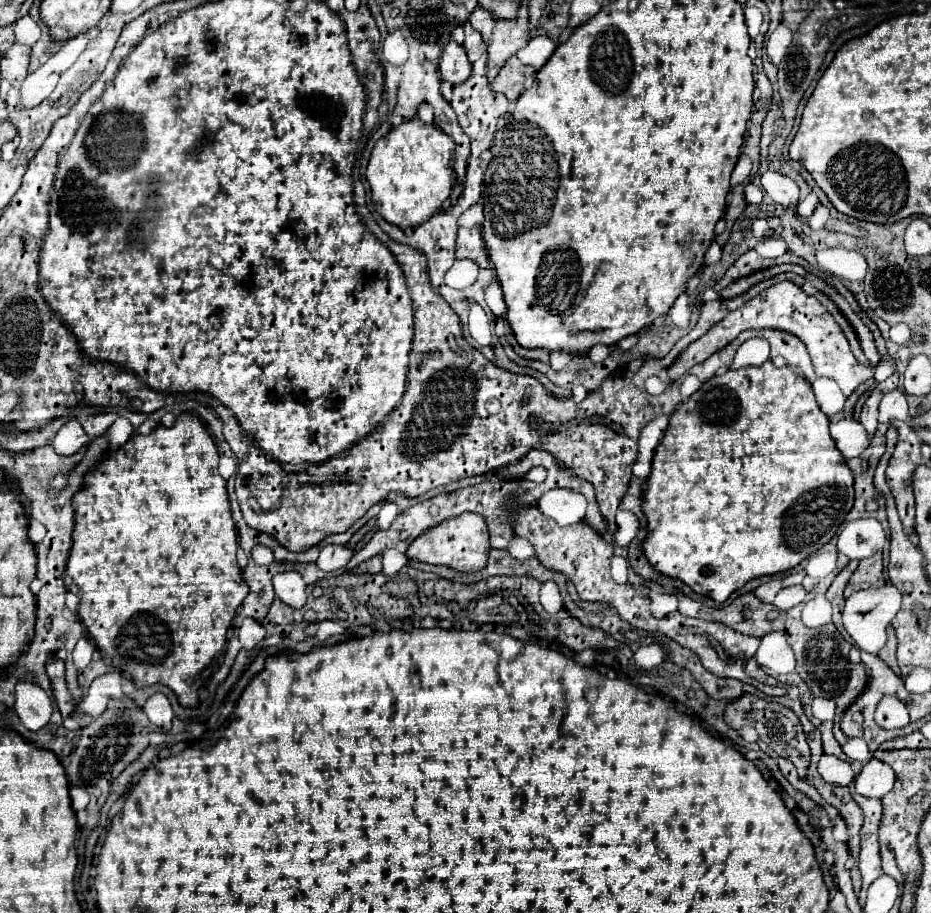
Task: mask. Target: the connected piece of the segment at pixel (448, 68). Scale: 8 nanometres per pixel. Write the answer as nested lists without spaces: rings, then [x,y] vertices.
[[[450,41],[442,59],[440,59],[440,77],[442,77],[442,81],[458,85],[458,83],[468,79],[470,71],[472,71],[472,65],[466,57],[464,47]]]

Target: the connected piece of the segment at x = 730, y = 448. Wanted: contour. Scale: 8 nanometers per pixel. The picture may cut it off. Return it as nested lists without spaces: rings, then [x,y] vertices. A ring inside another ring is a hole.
[[[766,361],[760,367],[728,369],[724,375],[714,375],[710,381],[702,383],[702,387],[688,401],[680,403],[676,411],[670,415],[668,429],[664,431],[664,437],[654,451],[652,471],[650,471],[650,477],[646,479],[648,489],[644,491],[644,497],[642,497],[642,511],[648,519],[648,525],[646,525],[648,535],[642,543],[642,553],[658,573],[672,579],[680,579],[690,587],[698,585],[704,591],[696,591],[696,593],[712,597],[716,603],[724,603],[734,591],[742,589],[754,577],[788,571],[808,555],[816,553],[822,545],[826,545],[836,535],[838,527],[844,523],[846,513],[852,509],[852,503],[854,503],[852,483],[854,483],[852,471],[848,469],[842,453],[836,449],[836,443],[830,437],[828,417],[816,405],[812,387],[802,375],[794,373],[786,365],[776,367],[772,361]]]

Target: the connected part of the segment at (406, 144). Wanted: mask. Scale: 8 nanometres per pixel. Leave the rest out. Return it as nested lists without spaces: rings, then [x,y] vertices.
[[[418,117],[406,119],[398,127],[392,127],[388,135],[376,141],[366,167],[366,179],[372,191],[374,209],[392,225],[416,227],[424,223],[432,213],[440,211],[448,199],[452,183],[456,179],[452,169],[454,139],[432,123],[424,123]]]

